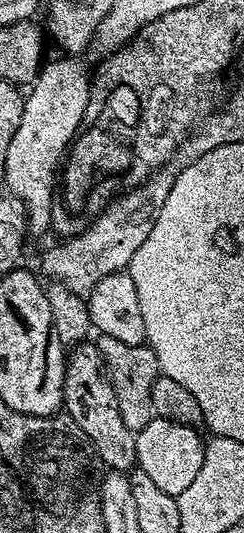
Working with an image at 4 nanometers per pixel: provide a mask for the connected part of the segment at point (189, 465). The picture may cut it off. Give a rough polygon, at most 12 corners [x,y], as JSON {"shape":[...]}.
{"shape":[[153,416],[136,463],[178,498],[202,468],[205,438]]}

